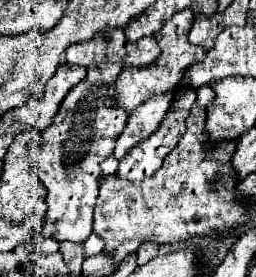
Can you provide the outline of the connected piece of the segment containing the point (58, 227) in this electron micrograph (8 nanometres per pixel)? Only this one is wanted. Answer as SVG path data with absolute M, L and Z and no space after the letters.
M100 64L88 68L86 78L78 82L62 100L54 122L40 132L42 142L36 146L32 162L38 178L48 190L48 214L42 234L56 242L82 244L92 234L92 214L102 178L100 164L112 156L112 148L116 146L128 118L128 114L110 108L114 82L120 70L120 64Z

